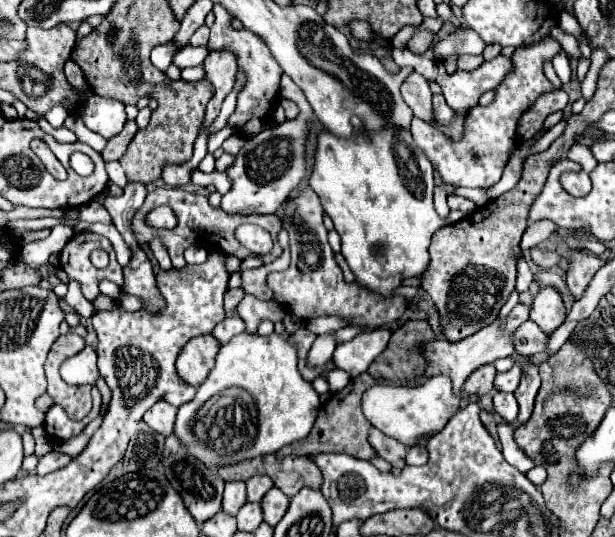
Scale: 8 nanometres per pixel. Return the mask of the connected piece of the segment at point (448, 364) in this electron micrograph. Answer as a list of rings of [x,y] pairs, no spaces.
[[[518,303],[512,311],[510,311],[510,315],[508,315],[508,323],[506,323],[506,329],[502,331],[500,329],[500,323],[498,321],[494,321],[492,325],[488,325],[488,327],[482,327],[478,333],[474,333],[474,335],[470,335],[470,337],[464,337],[462,341],[456,341],[456,343],[450,343],[450,341],[446,341],[446,339],[436,339],[436,343],[428,343],[424,349],[424,355],[428,357],[428,369],[426,369],[426,375],[420,379],[422,383],[426,381],[426,379],[430,379],[430,377],[436,377],[436,375],[448,375],[450,379],[452,379],[452,389],[456,391],[456,395],[462,391],[462,385],[464,385],[464,381],[478,369],[478,367],[482,367],[482,365],[486,365],[486,363],[494,363],[496,359],[500,359],[500,357],[510,357],[512,353],[514,353],[514,345],[512,345],[512,341],[510,341],[510,335],[512,335],[512,331],[520,325],[520,323],[524,323],[526,319],[528,319],[528,307],[526,305],[522,305],[522,303]]]

